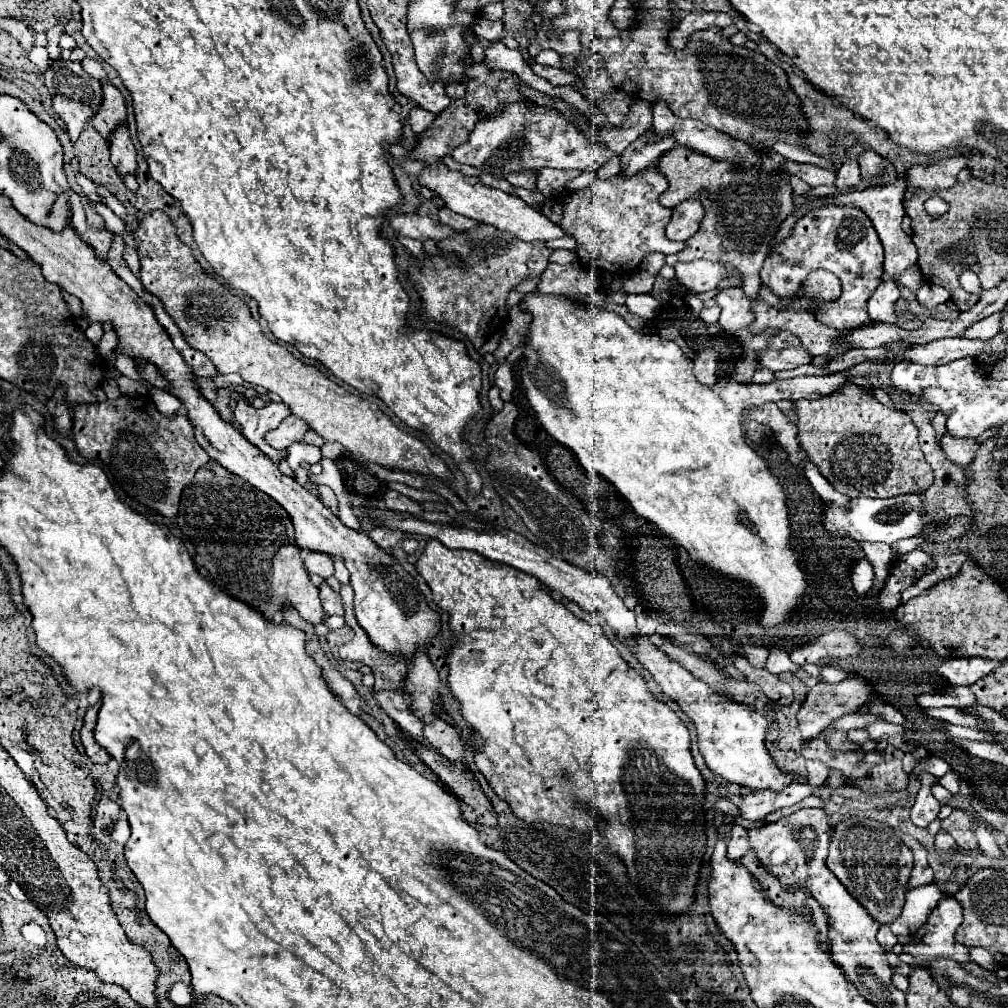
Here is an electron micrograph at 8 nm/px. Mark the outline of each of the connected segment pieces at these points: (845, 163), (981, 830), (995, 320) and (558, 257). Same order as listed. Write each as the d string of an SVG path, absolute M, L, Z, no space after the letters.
M842 157L840 167L838 167L836 185L838 187L852 187L852 185L858 185L860 181L862 181L862 177L860 177L860 167L858 167L856 159Z
M974 823L972 825L972 829L974 829L974 833L976 833L976 837L978 837L978 845L980 845L980 851L986 855L986 857L1002 857L1002 851L1000 851L1000 847L996 845L996 841L994 841L994 835L982 825L982 823Z
M996 313L996 315L990 315L990 317L982 319L982 321L976 321L962 337L966 337L966 339L982 339L982 341L994 337L1000 331L1002 315L1004 313Z
M556 249L552 252L549 261L555 262L560 265L566 265L569 263L573 263L578 260L578 256L576 252L569 251L566 249Z

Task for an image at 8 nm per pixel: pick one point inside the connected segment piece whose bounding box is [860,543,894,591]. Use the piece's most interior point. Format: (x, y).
(880, 555)

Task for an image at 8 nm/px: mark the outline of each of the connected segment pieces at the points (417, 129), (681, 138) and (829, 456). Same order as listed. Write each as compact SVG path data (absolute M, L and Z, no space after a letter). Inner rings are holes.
M414 105L414 109L410 109L408 123L410 123L410 127L412 127L414 133L422 133L422 129L426 131L432 125L432 119L434 119L434 115L430 111Z
M662 99L652 103L652 115L654 115L654 131L656 131L658 135L672 133L680 145L692 147L692 149L696 149L698 153L710 155L712 159L728 159L728 161L734 161L734 163L738 163L738 165L742 165L742 167L758 167L758 165L760 165L760 153L754 151L754 149L750 149L744 141L732 139L730 135L722 135L722 131L716 131L714 127L710 127L710 125L698 121L698 119L680 119L680 117L676 117L676 115L666 107L666 103L662 103Z
M844 383L838 391L834 391L834 395L826 395L826 399L796 401L796 411L798 441L808 451L810 461L818 465L820 473L836 491L848 497L894 497L918 491L924 493L932 485L934 475L930 475L930 465L916 443L916 425L904 411L888 409L876 401L874 395L866 395L866 391L852 383Z

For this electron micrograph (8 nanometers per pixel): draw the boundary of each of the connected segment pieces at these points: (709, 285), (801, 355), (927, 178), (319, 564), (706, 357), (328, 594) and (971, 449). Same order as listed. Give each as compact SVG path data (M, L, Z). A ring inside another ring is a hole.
M690 261L690 263L676 263L676 279L688 287L694 289L698 293L710 291L718 285L720 277L724 277L724 265L720 263L712 263L712 261Z
M764 349L756 353L756 359L762 367L770 371L784 371L784 369L796 369L804 363L810 363L812 357L804 353L804 349L782 349L782 351L772 351Z
M962 153L948 159L914 165L908 169L908 187L916 187L918 191L948 189L956 183L956 175L962 169L966 169L968 163L970 163L968 153Z
M308 553L304 557L304 567L308 573L316 573L320 575L322 579L328 579L334 575L334 561L330 559L330 555L324 555L324 553Z
M712 349L698 351L694 355L694 375L702 385L714 385L716 379L716 365L718 365L718 353Z
M322 583L318 587L318 591L320 591L320 599L322 599L322 605L324 605L326 615L344 615L344 607L342 607L340 593L332 591L326 583Z
M946 433L942 435L940 445L946 451L948 459L958 463L960 467L968 467L976 455L976 449L978 449L974 439L954 439L952 435L946 435Z

